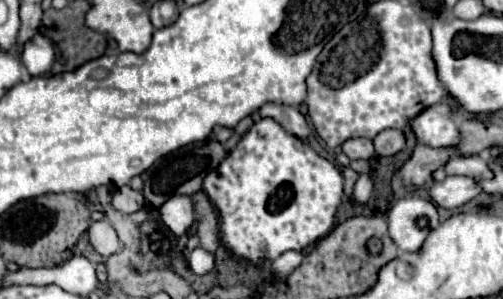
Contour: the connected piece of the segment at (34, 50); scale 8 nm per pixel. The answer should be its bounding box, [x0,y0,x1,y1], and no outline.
[21,34,55,76]

